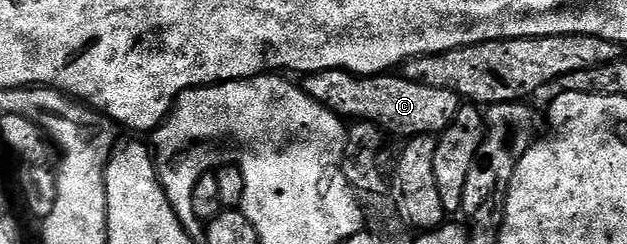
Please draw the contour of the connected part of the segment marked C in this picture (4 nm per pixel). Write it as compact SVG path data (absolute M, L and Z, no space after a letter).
M325 69L315 73L307 73L301 78L300 88L314 101L320 102L325 109L338 114L339 118L354 117L358 121L370 121L379 125L391 135L403 133L403 138L421 137L423 135L438 135L446 126L454 122L460 108L460 98L447 89L428 87L420 83L412 83L407 77L401 75L375 75L373 77L360 77L356 73L348 73L345 69Z

